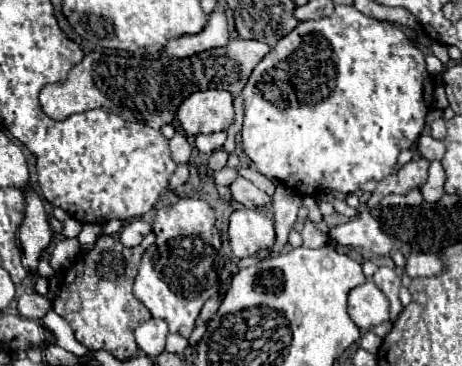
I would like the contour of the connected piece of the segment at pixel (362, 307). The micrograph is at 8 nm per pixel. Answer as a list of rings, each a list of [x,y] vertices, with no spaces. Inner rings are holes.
[[[366,279],[366,283],[348,293],[348,315],[360,329],[372,329],[388,321],[388,299],[372,279]]]

